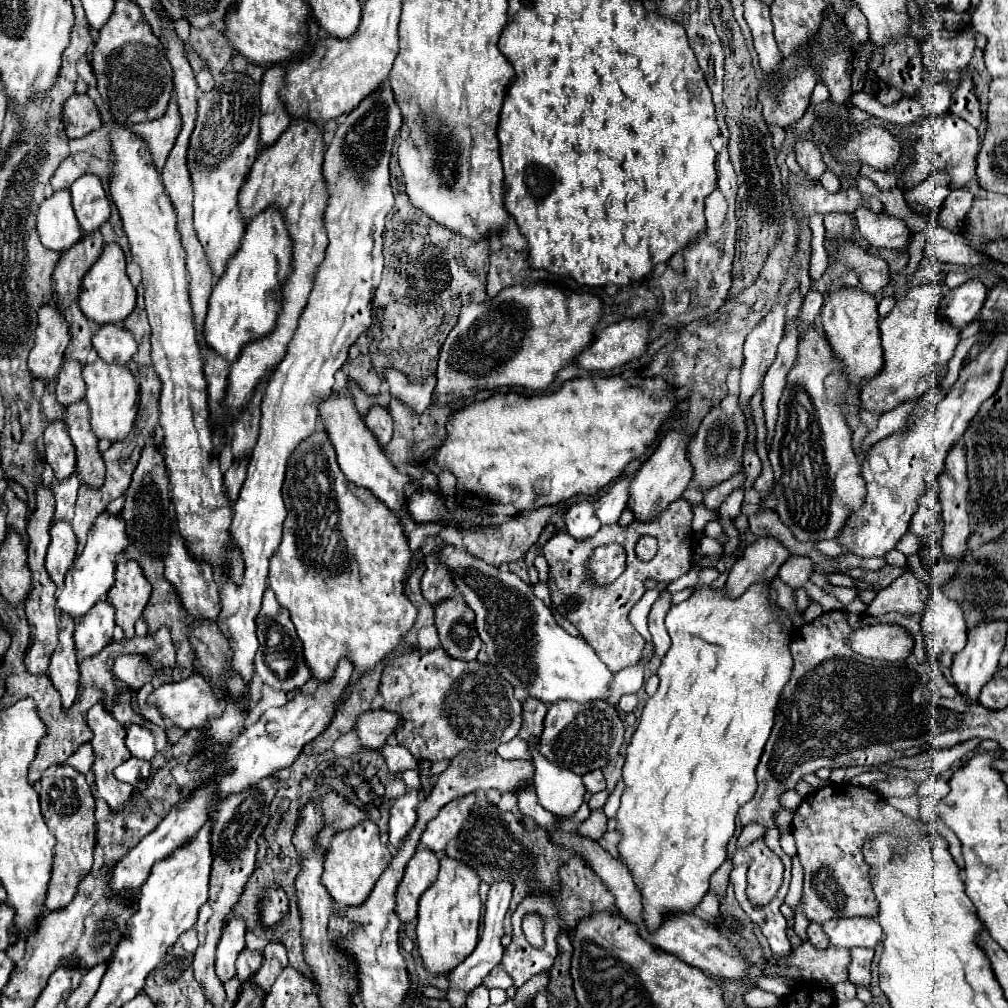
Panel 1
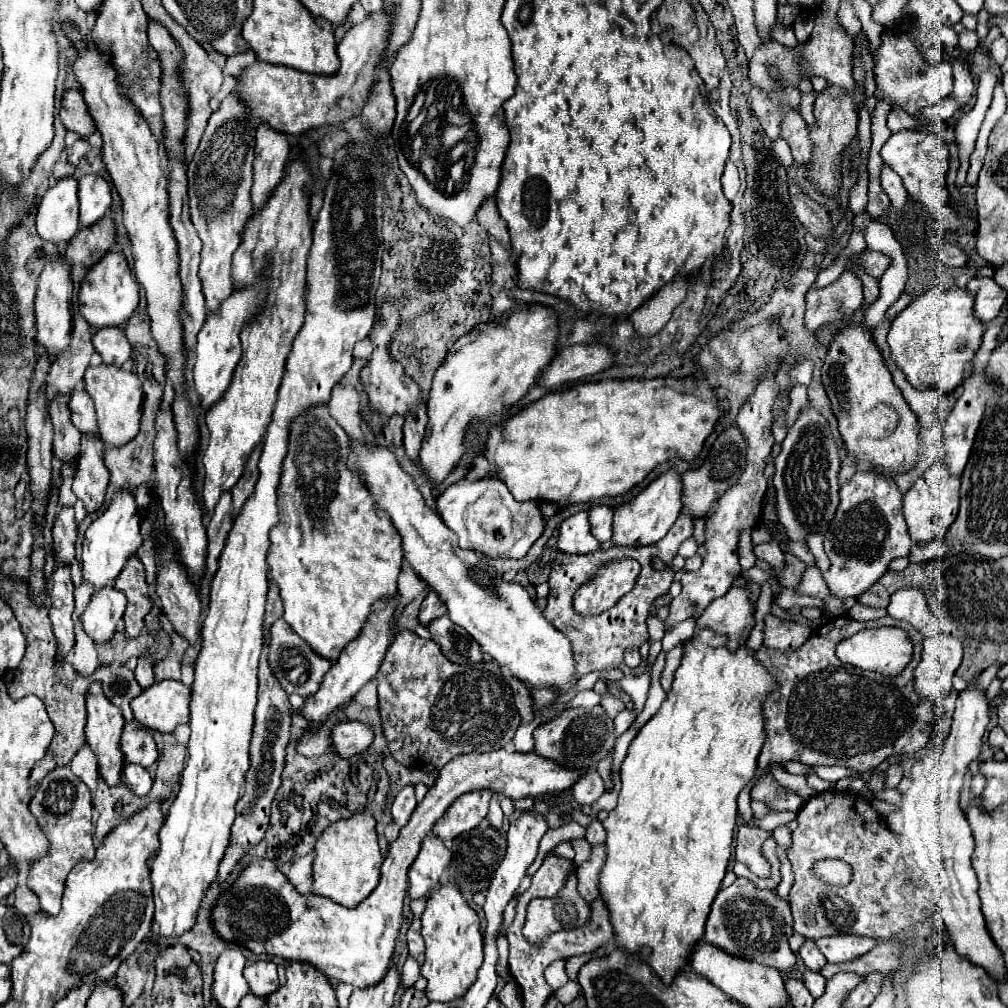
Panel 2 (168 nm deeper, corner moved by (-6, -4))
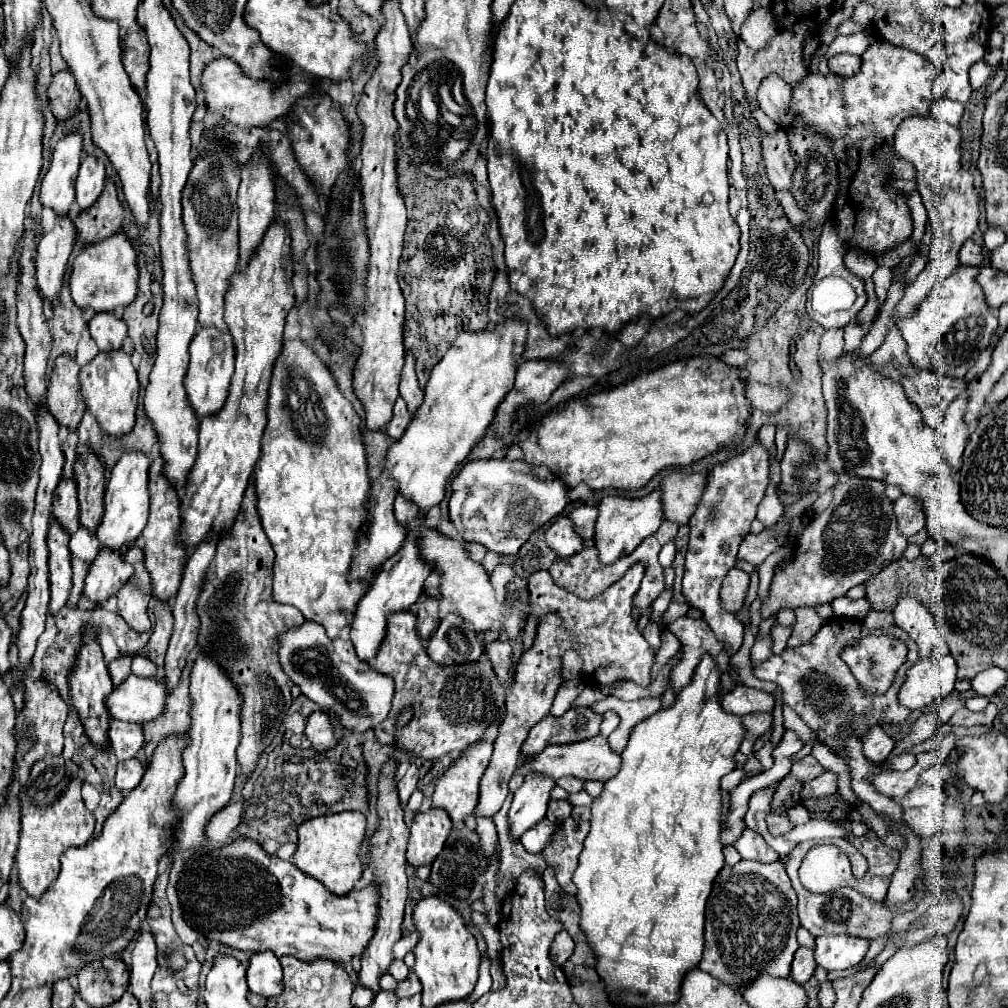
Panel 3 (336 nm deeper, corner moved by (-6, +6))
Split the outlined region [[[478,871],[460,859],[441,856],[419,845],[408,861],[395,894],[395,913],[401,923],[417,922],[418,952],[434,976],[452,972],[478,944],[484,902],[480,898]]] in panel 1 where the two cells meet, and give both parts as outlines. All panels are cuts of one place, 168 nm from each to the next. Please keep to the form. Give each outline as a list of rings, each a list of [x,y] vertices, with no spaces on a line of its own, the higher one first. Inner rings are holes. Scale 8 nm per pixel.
[[[419,845],[408,861],[395,894],[395,913],[401,923],[417,922],[418,903],[438,876],[439,856]]]
[[[439,856],[438,876],[424,891],[418,903],[417,940],[418,952],[426,970],[434,976],[452,972],[478,944],[484,902],[480,898],[481,880],[478,871],[460,859]]]

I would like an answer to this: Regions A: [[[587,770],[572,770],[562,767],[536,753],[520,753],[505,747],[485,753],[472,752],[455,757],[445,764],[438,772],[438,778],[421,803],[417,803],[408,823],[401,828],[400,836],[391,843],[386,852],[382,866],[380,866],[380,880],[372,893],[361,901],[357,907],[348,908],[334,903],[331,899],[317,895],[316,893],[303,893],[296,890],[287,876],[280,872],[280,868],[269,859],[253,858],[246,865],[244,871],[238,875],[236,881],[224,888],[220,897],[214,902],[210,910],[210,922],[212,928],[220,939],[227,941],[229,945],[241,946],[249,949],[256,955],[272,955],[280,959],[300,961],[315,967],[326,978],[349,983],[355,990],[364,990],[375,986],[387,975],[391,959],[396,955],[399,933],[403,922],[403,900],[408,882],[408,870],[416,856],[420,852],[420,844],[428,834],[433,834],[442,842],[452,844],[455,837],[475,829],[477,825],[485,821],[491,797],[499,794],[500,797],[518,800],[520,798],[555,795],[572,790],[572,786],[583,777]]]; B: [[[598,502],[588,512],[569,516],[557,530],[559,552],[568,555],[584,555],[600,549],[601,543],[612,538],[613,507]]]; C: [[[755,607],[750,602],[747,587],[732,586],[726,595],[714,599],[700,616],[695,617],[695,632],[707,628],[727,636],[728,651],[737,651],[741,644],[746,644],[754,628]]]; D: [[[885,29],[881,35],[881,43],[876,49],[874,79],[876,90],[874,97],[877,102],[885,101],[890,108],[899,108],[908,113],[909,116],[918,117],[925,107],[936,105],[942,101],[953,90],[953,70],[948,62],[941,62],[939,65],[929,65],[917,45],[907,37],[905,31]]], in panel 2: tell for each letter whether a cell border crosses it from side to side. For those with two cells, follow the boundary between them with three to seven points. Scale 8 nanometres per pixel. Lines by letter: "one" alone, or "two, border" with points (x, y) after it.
A: two, border (493, 793), (489, 789), (477, 789), (461, 794), (433, 823), (430, 830), (431, 833)
B: two, border (587, 512), (587, 521), (591, 534), (600, 543)
C: one
D: one

